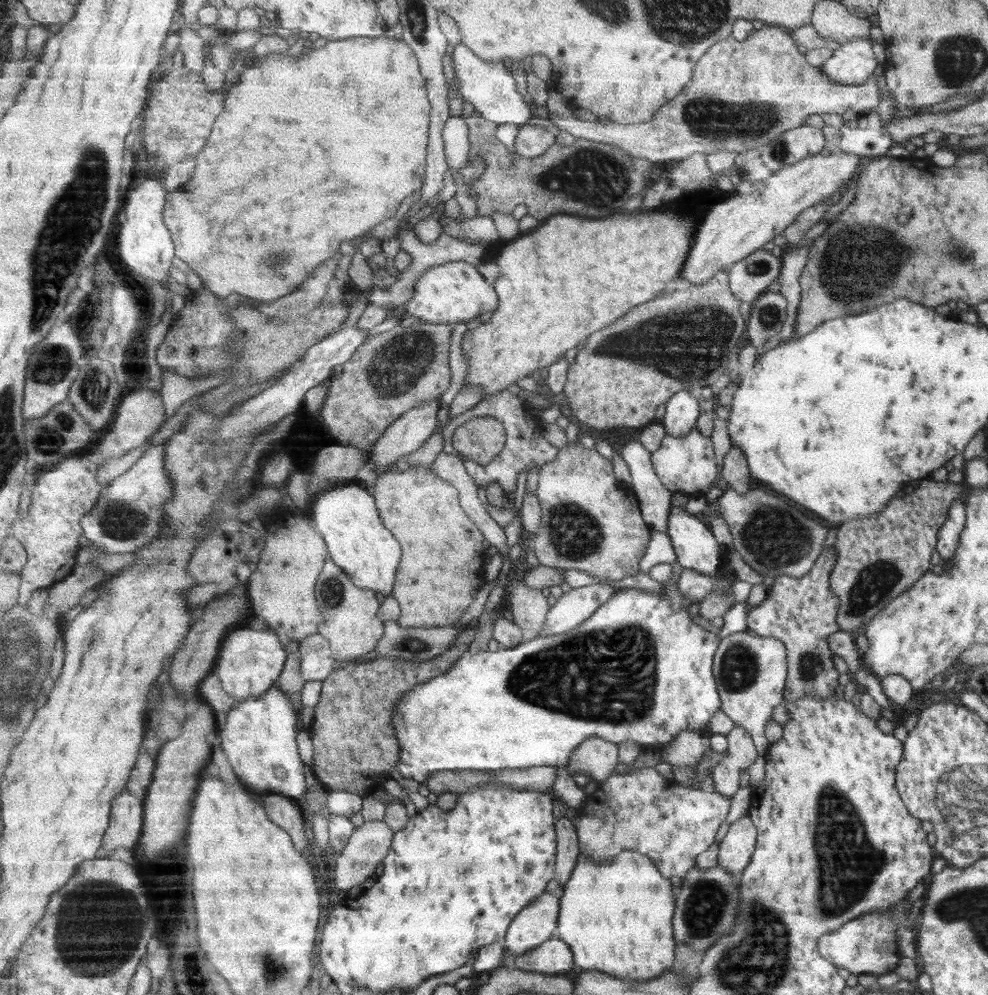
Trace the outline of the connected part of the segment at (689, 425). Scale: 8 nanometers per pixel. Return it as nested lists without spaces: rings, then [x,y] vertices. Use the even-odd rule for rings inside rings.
[[[681,391],[666,402],[666,411],[661,424],[668,435],[683,437],[696,429],[695,418],[699,416],[699,406],[694,392]]]

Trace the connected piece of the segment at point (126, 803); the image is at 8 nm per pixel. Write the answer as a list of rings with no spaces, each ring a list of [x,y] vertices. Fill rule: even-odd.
[[[128,788],[112,802],[111,812],[110,827],[98,852],[103,858],[121,846],[135,850],[143,832],[144,801]]]

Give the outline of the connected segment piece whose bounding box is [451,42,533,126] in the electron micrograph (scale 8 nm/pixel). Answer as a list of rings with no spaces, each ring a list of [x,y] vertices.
[[[465,43],[451,47],[454,70],[459,77],[459,91],[465,101],[470,102],[477,114],[491,122],[523,126],[533,118],[531,107],[517,90],[517,82],[510,69],[501,60],[487,61],[477,56]]]

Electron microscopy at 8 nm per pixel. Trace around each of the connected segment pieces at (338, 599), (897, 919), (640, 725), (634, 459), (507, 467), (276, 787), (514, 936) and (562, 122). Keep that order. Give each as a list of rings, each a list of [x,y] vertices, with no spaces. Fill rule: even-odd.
[[[330,558],[326,561],[316,585],[318,605],[325,620],[318,632],[329,639],[334,659],[345,662],[375,651],[379,640],[383,638],[385,627],[385,623],[378,616],[382,603],[375,591],[359,588]]]
[[[907,900],[893,906],[891,914],[865,914],[857,916],[839,926],[838,930],[827,933],[817,939],[819,956],[833,964],[835,969],[846,969],[853,975],[891,973],[899,961],[900,954],[895,942],[895,927],[907,928],[910,906]]]
[[[679,564],[673,565],[673,578],[668,580],[664,584],[664,592],[649,592],[648,590],[643,590],[641,588],[627,588],[617,590],[614,596],[612,596],[605,604],[602,604],[599,607],[599,610],[590,618],[587,619],[585,623],[581,626],[578,626],[576,629],[573,629],[571,632],[566,632],[558,635],[540,635],[539,638],[522,642],[521,644],[514,646],[513,648],[501,649],[499,648],[497,651],[485,651],[473,653],[471,651],[466,652],[461,660],[458,660],[447,672],[444,672],[441,676],[436,676],[427,682],[422,682],[418,684],[415,688],[412,688],[410,691],[406,693],[405,696],[399,699],[399,704],[396,706],[394,710],[394,727],[401,745],[400,751],[400,763],[398,766],[398,770],[403,777],[409,778],[409,780],[416,780],[417,782],[423,783],[426,780],[429,780],[436,772],[439,771],[503,771],[510,769],[525,769],[531,767],[542,767],[542,766],[558,766],[561,768],[558,772],[558,779],[555,781],[555,784],[552,789],[553,796],[555,798],[558,796],[564,804],[567,804],[569,807],[574,807],[575,809],[579,809],[583,806],[585,800],[589,794],[587,794],[581,786],[577,786],[577,782],[573,780],[573,775],[567,770],[565,770],[565,766],[568,766],[570,763],[570,759],[574,755],[574,752],[579,748],[580,744],[583,744],[588,738],[592,736],[601,736],[605,740],[610,740],[618,745],[623,745],[628,742],[633,742],[637,744],[639,747],[653,747],[657,749],[661,749],[663,746],[669,744],[672,740],[675,740],[675,737],[678,736],[680,732],[687,730],[708,730],[709,731],[709,718],[713,716],[713,712],[717,712],[717,710],[721,707],[721,698],[717,696],[717,682],[714,680],[713,675],[713,658],[715,648],[718,648],[717,642],[720,641],[720,638],[715,638],[715,634],[713,632],[709,632],[709,628],[707,628],[703,623],[701,623],[695,616],[691,616],[689,612],[687,612],[687,606],[693,603],[694,600],[690,600],[689,596],[683,596],[682,592],[680,592],[678,587],[678,580],[682,578],[683,568],[679,566]],[[613,702],[623,702],[621,704],[621,708],[617,706],[617,708],[613,708]]]
[[[629,440],[620,450],[632,476],[631,492],[635,494],[642,509],[643,518],[651,532],[668,532],[668,522],[673,506],[671,493],[656,473],[652,453],[638,442]]]
[[[505,389],[497,394],[488,396],[488,398],[483,398],[474,409],[464,412],[443,425],[442,432],[445,438],[444,452],[458,455],[459,453],[453,445],[453,438],[455,432],[463,424],[479,417],[493,417],[497,421],[502,421],[503,427],[506,429],[506,448],[497,456],[495,461],[489,465],[481,465],[469,458],[462,457],[466,469],[473,476],[480,492],[493,483],[499,483],[505,489],[505,493],[514,493],[517,490],[519,474],[523,474],[523,472],[538,472],[543,465],[547,465],[557,459],[560,449],[545,440],[545,436],[540,432],[541,420],[533,420],[531,409],[533,408],[529,408],[523,400],[519,400],[517,394],[513,394],[513,392]]]
[[[276,684],[267,695],[257,700],[244,701],[233,707],[227,724],[219,732],[221,747],[228,756],[233,770],[249,791],[257,795],[279,794],[301,801],[307,792],[307,765],[299,756],[297,746],[297,705]]]
[[[559,892],[539,896],[511,924],[503,942],[510,957],[522,955],[556,938],[560,912]]]
[[[765,24],[761,29],[753,29],[749,36],[742,41],[733,37],[720,40],[707,50],[707,56],[695,63],[694,79],[673,100],[662,106],[655,113],[651,122],[639,124],[601,124],[597,118],[592,120],[580,119],[574,107],[567,103],[567,97],[551,90],[547,108],[549,120],[560,131],[570,132],[578,139],[599,141],[605,144],[622,148],[632,157],[643,158],[650,162],[669,162],[669,160],[689,159],[695,153],[708,154],[725,151],[743,153],[773,140],[787,130],[804,124],[805,116],[809,114],[833,113],[841,115],[847,110],[859,115],[865,115],[874,110],[880,101],[880,92],[877,89],[876,79],[869,76],[863,85],[850,86],[831,83],[818,69],[807,64],[804,55],[799,53],[796,42],[789,32],[780,27]]]

